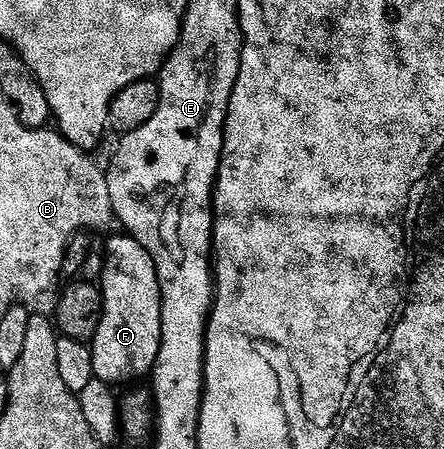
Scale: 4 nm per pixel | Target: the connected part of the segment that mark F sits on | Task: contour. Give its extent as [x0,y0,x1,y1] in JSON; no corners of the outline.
[91,232,161,384]

